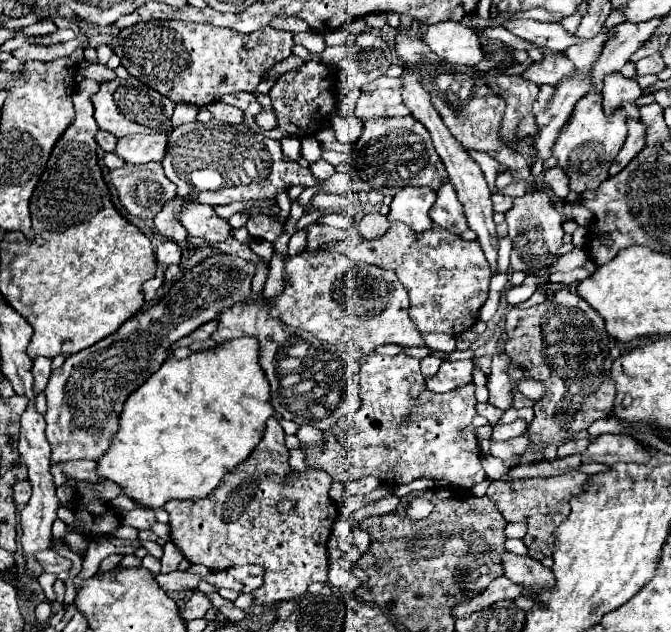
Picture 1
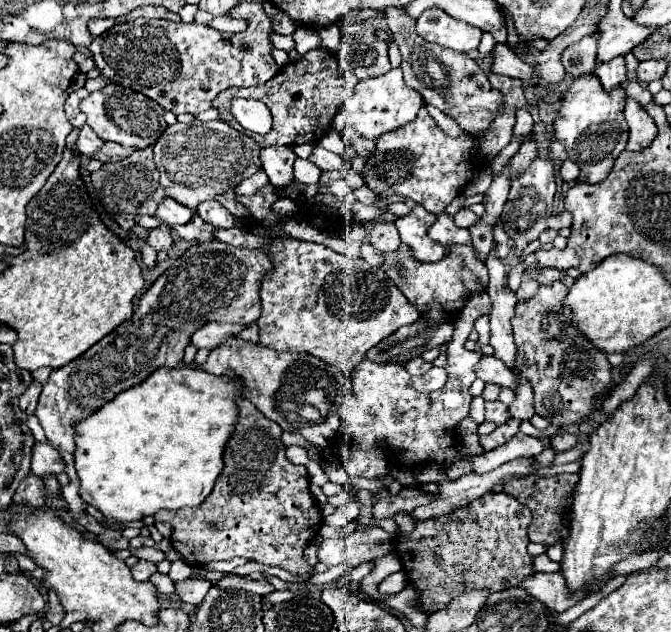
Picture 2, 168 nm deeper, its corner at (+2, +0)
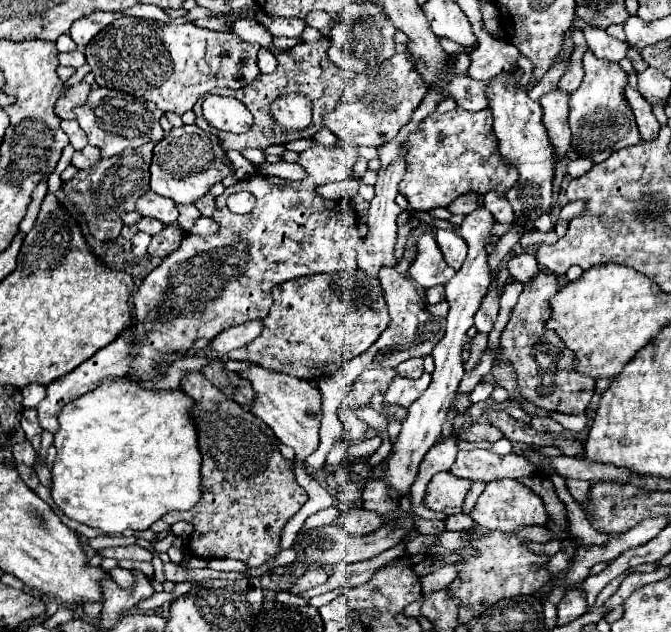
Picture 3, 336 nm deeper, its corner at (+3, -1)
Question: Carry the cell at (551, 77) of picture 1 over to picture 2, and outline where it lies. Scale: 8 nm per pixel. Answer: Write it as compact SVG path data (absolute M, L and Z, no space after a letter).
M496 43L492 49L492 57L494 57L494 63L492 63L494 73L514 77L524 83L538 81L534 67L530 63L522 61L506 43Z

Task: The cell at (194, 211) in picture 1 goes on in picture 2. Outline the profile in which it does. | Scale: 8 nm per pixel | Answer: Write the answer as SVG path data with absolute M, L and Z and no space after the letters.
M166 197L166 199L160 203L160 207L156 209L156 217L158 217L162 223L166 223L166 225L186 225L186 223L192 221L194 211Z

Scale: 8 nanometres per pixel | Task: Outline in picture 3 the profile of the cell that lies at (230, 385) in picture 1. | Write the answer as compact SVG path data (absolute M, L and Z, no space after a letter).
M125 378L107 380L95 390L63 406L63 410L59 412L59 428L53 434L57 458L51 466L49 492L55 506L67 518L97 528L103 534L147 530L167 512L191 510L201 498L201 454L193 428L195 424L191 418L191 408L195 406L181 390L143 390Z

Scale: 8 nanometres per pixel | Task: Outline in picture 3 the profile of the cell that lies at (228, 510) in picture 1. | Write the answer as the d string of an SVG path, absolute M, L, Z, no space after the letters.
M185 372L179 386L193 402L195 410L191 412L195 428L197 428L197 442L199 452L203 456L201 464L201 500L187 512L175 512L165 514L161 520L167 524L189 520L195 526L195 532L201 534L201 544L187 544L187 550L199 558L237 558L247 562L251 568L261 566L275 554L279 554L279 538L281 530L289 516L293 516L305 502L307 494L305 490L295 482L295 474L291 468L291 462L285 460L279 452L279 442L275 434L271 434L271 428L265 426L255 414L243 410L239 404L225 398L207 378L203 378L201 372Z

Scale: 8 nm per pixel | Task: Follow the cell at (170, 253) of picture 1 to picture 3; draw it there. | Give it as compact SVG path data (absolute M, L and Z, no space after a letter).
M141 218L137 222L137 228L143 230L143 232L149 232L149 234L157 234L157 232L163 230L163 222L159 222L155 218Z

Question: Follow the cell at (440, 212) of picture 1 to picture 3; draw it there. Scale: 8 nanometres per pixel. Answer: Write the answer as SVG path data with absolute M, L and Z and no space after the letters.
M437 230L435 240L437 240L437 244L439 244L441 252L443 252L445 262L453 270L459 270L463 260L465 260L465 256L467 256L465 240L459 234L453 234L453 232L447 232L447 230Z

